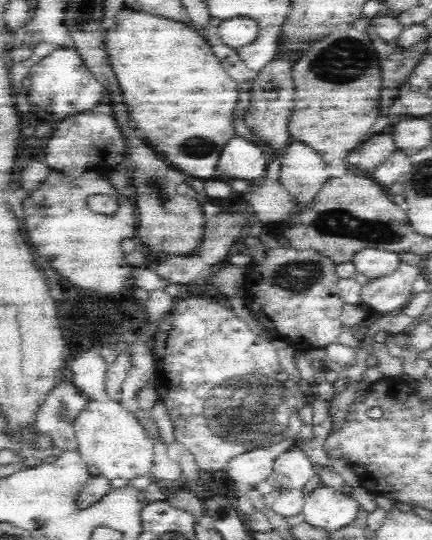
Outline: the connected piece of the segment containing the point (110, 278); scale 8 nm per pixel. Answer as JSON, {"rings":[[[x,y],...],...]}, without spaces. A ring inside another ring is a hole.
{"rings":[[[97,169],[85,170],[84,174],[78,176],[69,176],[57,170],[49,170],[49,175],[38,185],[31,195],[25,197],[23,201],[23,209],[25,209],[25,229],[29,235],[29,241],[35,245],[37,253],[47,257],[51,261],[51,267],[63,275],[67,281],[71,281],[75,287],[85,289],[85,291],[97,291],[97,293],[126,293],[129,285],[127,281],[132,279],[132,267],[123,267],[125,259],[123,259],[123,251],[121,251],[121,241],[133,239],[136,237],[137,217],[135,217],[135,205],[117,193],[117,189],[113,185],[109,185],[107,177],[101,175],[101,171]],[[91,195],[111,195],[117,199],[119,207],[117,211],[107,217],[103,213],[93,213],[87,205],[87,197]]]}

